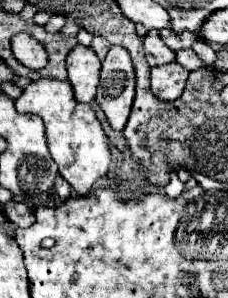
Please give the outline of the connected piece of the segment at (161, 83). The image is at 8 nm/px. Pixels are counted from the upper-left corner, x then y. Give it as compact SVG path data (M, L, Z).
M167 63L151 69L151 91L163 101L175 101L187 83L189 71L179 63Z

